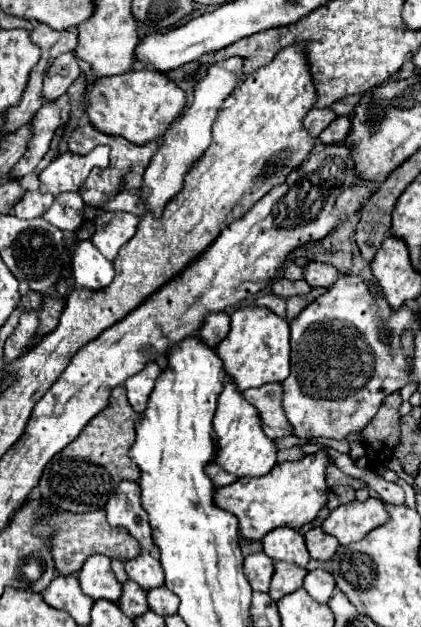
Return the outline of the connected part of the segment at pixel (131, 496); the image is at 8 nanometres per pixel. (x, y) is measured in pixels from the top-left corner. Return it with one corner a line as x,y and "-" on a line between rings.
121,481
115,495
109,497
107,519
113,527
125,527
143,547
143,551
155,555
157,545
153,543
151,527
147,521
147,511
141,507
141,489
135,481

